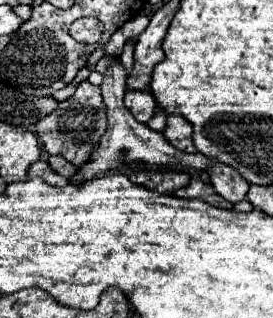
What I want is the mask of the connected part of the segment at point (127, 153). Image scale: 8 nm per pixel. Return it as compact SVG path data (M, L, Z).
M116 61L106 71L104 83L102 83L102 97L104 97L104 103L108 107L108 131L102 137L98 149L92 153L90 161L84 167L80 167L80 171L74 177L70 177L72 183L82 183L82 181L94 179L102 171L119 168L124 163L135 161L146 161L146 163L154 163L154 165L166 165L166 163L178 163L180 161L182 165L188 165L196 171L202 171L208 167L208 159L202 153L182 153L176 147L172 147L170 143L166 143L162 133L150 129L144 123L138 123L130 115L130 111L124 107L124 91L126 91L126 71L122 69L120 61Z

